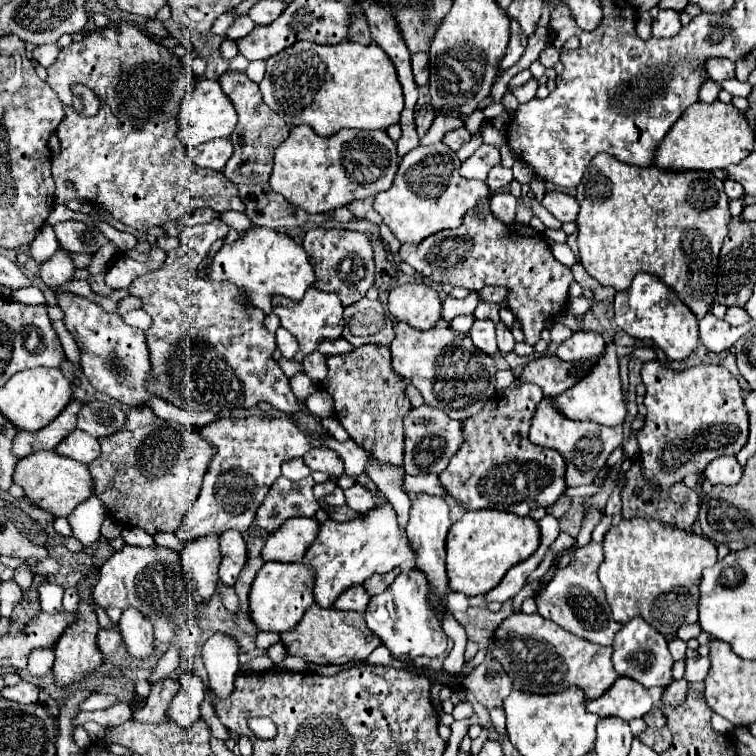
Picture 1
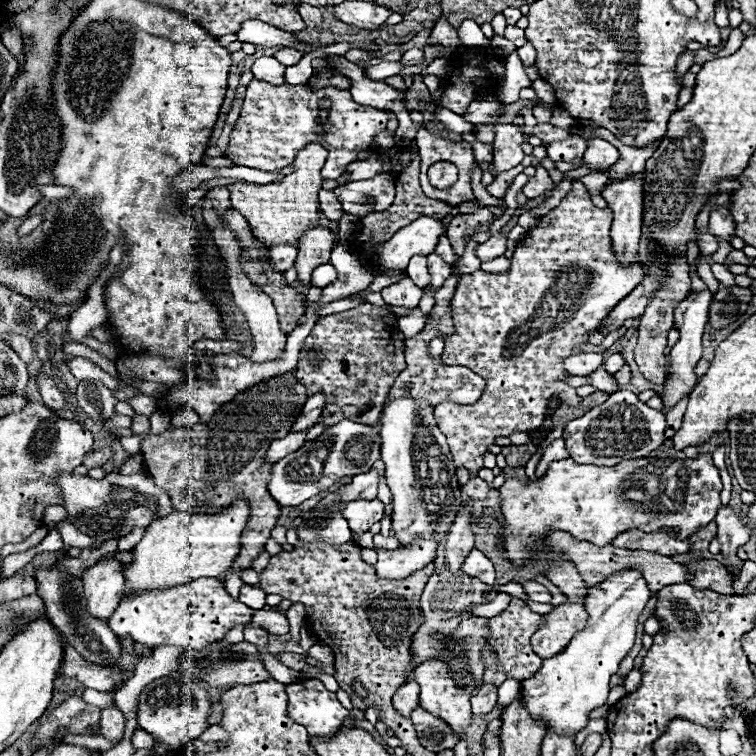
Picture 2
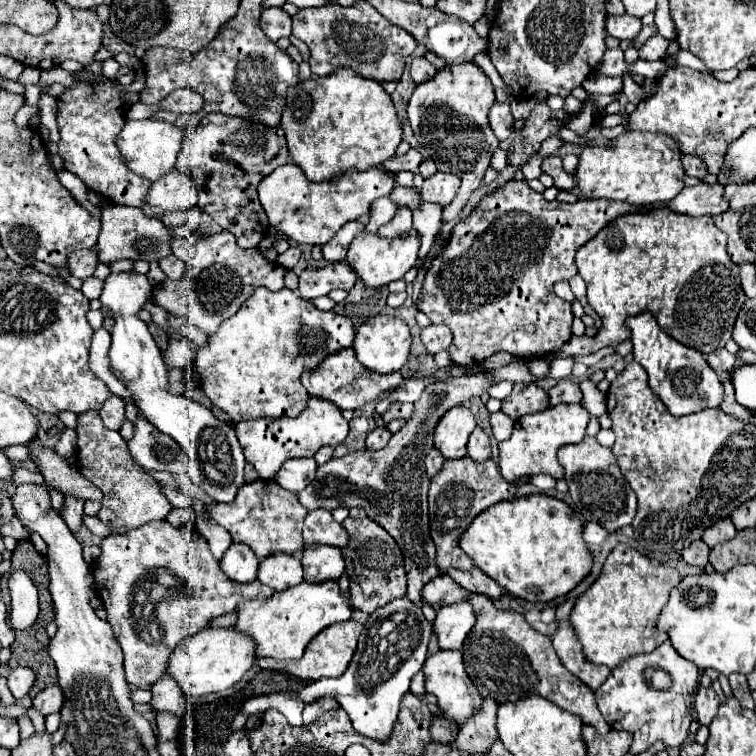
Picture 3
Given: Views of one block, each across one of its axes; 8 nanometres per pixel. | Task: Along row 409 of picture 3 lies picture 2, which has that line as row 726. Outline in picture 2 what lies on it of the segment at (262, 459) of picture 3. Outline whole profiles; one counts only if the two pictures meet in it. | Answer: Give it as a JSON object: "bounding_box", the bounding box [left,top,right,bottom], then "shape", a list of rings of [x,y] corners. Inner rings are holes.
{"bounding_box":[286,680,350,736],"shape":[[[304,680],[286,684],[288,716],[306,726],[310,736],[332,736],[342,720],[350,716],[334,692],[326,690],[320,680]]]}

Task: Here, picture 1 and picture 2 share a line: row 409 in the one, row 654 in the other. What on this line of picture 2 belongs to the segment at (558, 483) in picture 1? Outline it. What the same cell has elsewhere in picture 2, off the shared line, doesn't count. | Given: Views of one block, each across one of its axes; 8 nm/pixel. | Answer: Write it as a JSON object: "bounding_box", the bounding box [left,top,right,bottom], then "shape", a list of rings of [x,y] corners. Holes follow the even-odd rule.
{"bounding_box":[482,598,544,686],"shape":[[[512,598],[508,608],[502,614],[488,620],[488,628],[492,632],[492,636],[490,636],[492,642],[486,642],[486,646],[482,650],[482,658],[484,658],[484,664],[486,664],[484,682],[492,682],[492,684],[500,686],[508,678],[524,680],[526,676],[532,676],[534,672],[538,672],[542,658],[538,658],[532,652],[530,638],[542,622],[544,622],[544,618],[540,614],[532,612],[520,598]]]}

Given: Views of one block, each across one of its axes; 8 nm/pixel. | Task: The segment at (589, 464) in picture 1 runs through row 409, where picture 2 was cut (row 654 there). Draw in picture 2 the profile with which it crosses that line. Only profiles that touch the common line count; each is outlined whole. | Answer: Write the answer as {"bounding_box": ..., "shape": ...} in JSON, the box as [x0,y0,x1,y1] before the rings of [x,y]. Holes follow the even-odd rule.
{"bounding_box":[532,600,586,658],"shape":[[[566,600],[544,614],[544,624],[532,636],[532,648],[538,656],[550,658],[566,648],[572,636],[586,624],[586,612],[582,602]]]}

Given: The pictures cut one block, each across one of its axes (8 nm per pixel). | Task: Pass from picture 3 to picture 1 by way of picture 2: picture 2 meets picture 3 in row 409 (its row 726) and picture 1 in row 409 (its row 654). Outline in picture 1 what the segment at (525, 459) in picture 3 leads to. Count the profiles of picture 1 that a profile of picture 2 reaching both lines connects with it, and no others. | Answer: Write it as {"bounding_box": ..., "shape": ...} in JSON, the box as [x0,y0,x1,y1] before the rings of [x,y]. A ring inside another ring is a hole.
{"bounding_box":[552,342,626,426],"shape":[[[614,342],[606,344],[604,356],[596,362],[590,374],[586,374],[574,388],[568,388],[562,392],[562,396],[552,398],[554,408],[564,414],[570,420],[588,420],[602,426],[618,426],[626,420],[626,406],[622,398],[622,384],[620,384],[620,372],[618,372],[618,358],[616,358],[616,346]]]}

